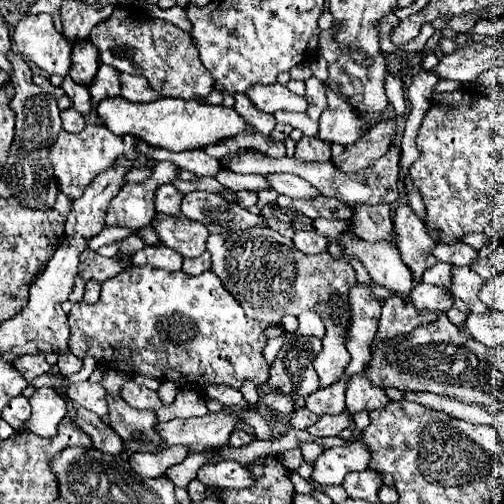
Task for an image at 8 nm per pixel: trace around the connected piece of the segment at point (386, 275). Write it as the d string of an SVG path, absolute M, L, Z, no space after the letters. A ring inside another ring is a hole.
M350 233L340 235L340 243L344 245L344 251L348 255L358 257L364 263L374 283L386 287L402 299L410 299L416 281L408 265L400 259L396 245L388 241L366 243L362 239L354 239Z

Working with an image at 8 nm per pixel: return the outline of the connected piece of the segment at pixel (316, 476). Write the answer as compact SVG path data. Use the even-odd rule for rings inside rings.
M354 439L346 445L326 449L314 465L312 479L320 485L340 485L350 471L364 471L368 469L368 463L368 447L360 439Z

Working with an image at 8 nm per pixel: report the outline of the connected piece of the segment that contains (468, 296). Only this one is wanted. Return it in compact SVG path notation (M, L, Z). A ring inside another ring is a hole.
M452 267L452 293L460 297L472 313L488 313L490 309L478 299L484 279L470 267Z

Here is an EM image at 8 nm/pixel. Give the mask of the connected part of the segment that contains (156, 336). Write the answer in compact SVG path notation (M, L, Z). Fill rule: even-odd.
M132 267L120 271L116 277L102 285L102 293L96 305L76 303L68 313L72 335L68 341L70 351L76 357L90 353L98 365L108 369L120 369L124 373L150 375L160 381L174 381L179 390L204 391L208 385L230 385L240 389L244 379L252 379L256 387L264 387L268 381L268 365L262 357L266 345L264 329L269 324L246 317L240 303L228 295L222 281L208 269L202 275L186 275L184 271L160 271L150 267Z

